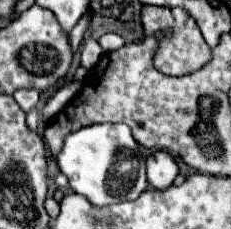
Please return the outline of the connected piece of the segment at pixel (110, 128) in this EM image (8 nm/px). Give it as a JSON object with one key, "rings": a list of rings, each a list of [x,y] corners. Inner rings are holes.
{"rings":[[[96,123],[96,125],[88,125],[88,127],[82,127],[82,129],[70,133],[66,137],[64,147],[58,153],[56,161],[58,161],[60,171],[68,177],[70,187],[76,193],[80,193],[86,199],[90,199],[90,203],[96,205],[96,207],[108,207],[108,205],[114,205],[114,203],[134,201],[140,193],[144,193],[148,189],[146,171],[144,171],[144,167],[140,167],[138,177],[136,177],[136,195],[126,195],[126,197],[110,195],[108,181],[106,179],[110,175],[110,169],[118,161],[118,153],[122,153],[124,149],[130,149],[130,151],[136,151],[138,149],[138,143],[134,141],[130,129],[124,123],[116,123],[116,125],[114,123]]]}

